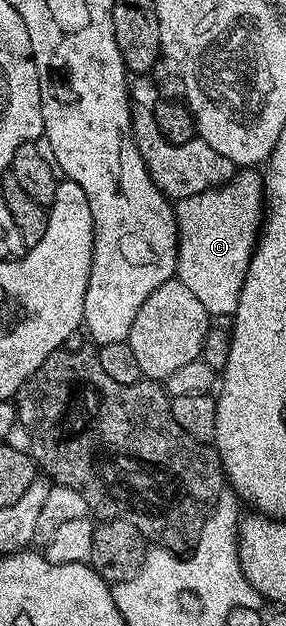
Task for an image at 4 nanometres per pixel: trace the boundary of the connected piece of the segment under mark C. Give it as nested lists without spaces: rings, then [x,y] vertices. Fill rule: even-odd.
[[[251,168],[240,169],[231,181],[174,203],[179,229],[177,280],[185,284],[185,288],[205,304],[208,315],[214,317],[215,314],[219,318],[234,315],[265,221],[263,178],[255,173]]]

